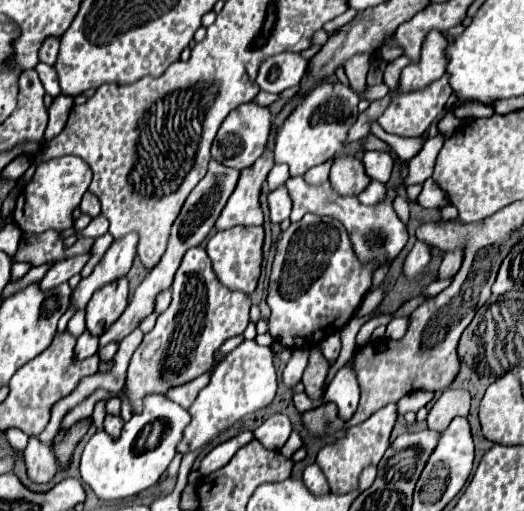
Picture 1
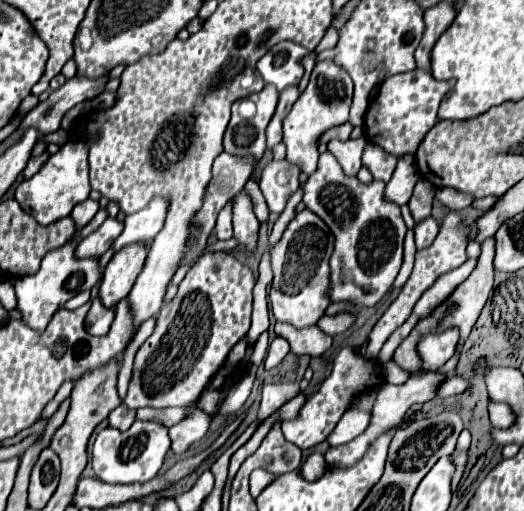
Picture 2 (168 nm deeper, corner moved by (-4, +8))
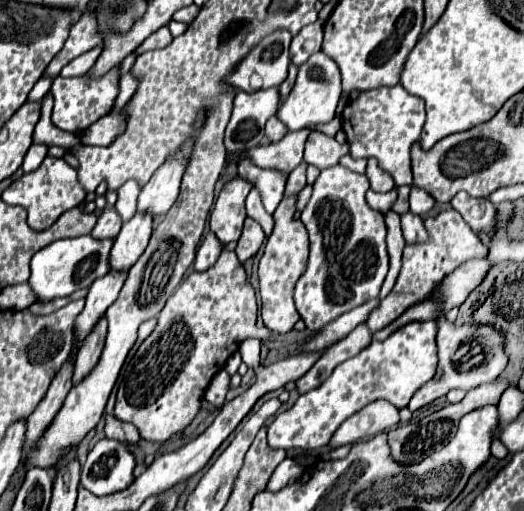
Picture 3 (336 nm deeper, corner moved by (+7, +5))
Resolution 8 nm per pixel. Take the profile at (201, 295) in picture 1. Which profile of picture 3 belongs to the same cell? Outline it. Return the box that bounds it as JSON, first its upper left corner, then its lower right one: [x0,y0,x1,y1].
[113,249,259,443]

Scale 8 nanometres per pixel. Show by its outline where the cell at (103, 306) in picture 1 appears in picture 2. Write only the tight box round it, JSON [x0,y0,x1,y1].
[98,244,146,308]

